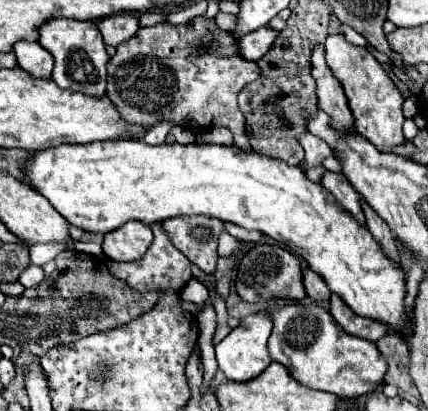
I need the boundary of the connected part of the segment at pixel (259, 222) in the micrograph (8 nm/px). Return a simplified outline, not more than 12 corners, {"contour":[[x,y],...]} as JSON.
{"contour":[[61,144],[23,162],[69,224],[215,216],[409,328],[405,272],[299,166],[233,144]]}

